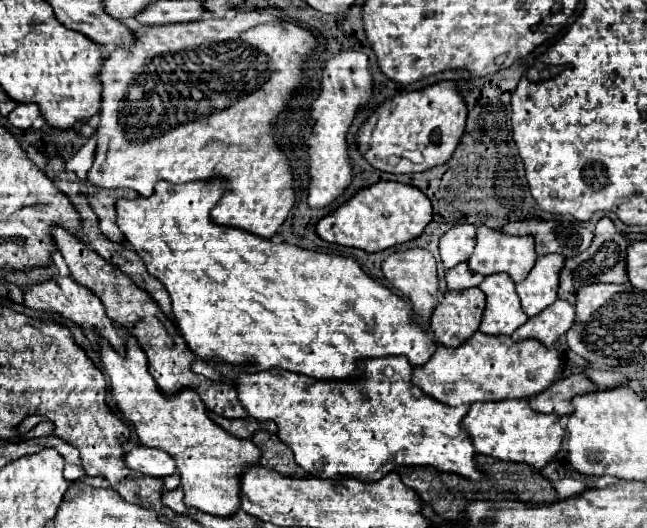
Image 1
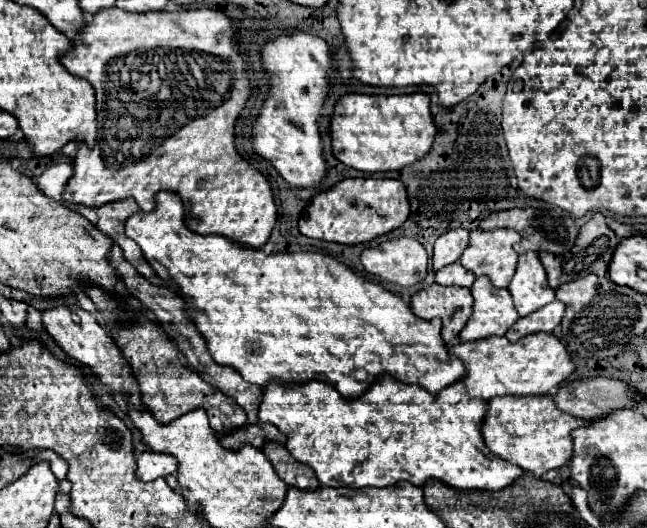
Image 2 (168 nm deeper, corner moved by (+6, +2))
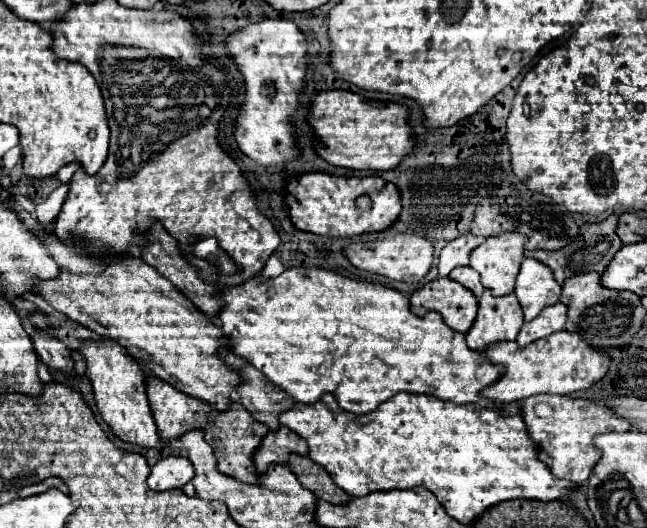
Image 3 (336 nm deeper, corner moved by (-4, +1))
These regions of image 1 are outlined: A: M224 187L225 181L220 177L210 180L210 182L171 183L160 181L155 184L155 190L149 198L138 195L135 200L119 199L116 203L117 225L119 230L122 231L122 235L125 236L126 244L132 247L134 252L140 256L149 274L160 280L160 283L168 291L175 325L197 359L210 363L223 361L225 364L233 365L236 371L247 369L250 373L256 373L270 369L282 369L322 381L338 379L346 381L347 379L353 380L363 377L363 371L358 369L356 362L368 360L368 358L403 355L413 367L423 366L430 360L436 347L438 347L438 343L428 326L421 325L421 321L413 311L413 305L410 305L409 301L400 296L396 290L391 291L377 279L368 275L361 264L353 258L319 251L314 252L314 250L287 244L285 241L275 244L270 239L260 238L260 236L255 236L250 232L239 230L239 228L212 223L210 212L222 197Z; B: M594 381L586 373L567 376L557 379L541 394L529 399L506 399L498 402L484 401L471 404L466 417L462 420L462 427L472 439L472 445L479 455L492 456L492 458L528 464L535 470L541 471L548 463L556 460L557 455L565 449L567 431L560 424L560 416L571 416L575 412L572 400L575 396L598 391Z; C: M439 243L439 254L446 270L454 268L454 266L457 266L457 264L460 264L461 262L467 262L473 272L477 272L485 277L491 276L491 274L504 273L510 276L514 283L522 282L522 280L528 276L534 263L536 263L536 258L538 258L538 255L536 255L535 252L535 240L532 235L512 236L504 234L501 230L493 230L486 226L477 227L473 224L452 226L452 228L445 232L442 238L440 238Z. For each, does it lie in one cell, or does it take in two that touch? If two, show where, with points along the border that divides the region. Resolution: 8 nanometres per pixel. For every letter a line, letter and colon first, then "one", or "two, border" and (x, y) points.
A: one
B: two, border (528, 399), (527, 402), (534, 409), (544, 413), (555, 413), (559, 416)
C: two, border (477, 227), (473, 251), (468, 256), (467, 261)

